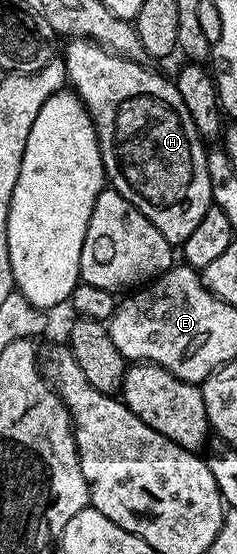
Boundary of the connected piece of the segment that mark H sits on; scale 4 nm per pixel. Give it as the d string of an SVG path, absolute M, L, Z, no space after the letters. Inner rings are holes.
M74 38L67 44L70 45L67 46L66 53L64 53L66 78L74 95L81 98L82 105L86 107L88 114L94 120L94 129L98 135L98 145L102 151L102 161L104 162L109 187L115 188L120 195L128 198L128 202L132 202L132 206L136 206L136 210L140 210L140 214L144 214L144 218L148 218L148 222L152 222L152 226L156 226L156 230L160 230L160 234L164 234L164 238L171 246L182 245L188 238L188 234L192 234L192 230L196 230L200 218L204 218L204 214L212 207L212 190L208 186L208 162L206 161L208 148L203 141L202 135L198 133L196 126L192 122L192 114L188 114L188 110L180 98L177 83L173 79L165 80L160 73L145 68L147 66L145 63L136 60L125 60L123 56L117 56L116 53L101 48L92 40Z

